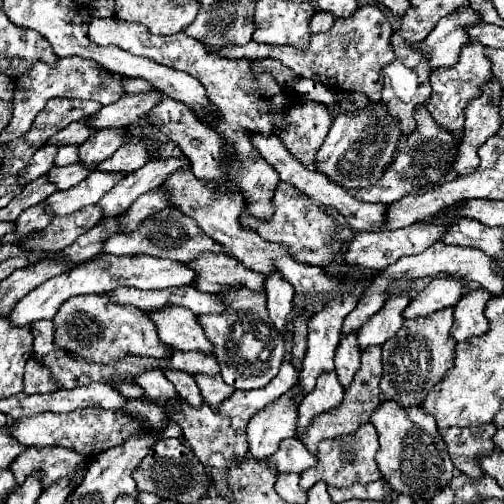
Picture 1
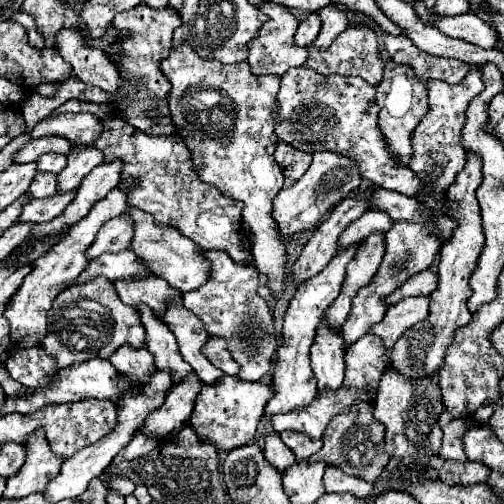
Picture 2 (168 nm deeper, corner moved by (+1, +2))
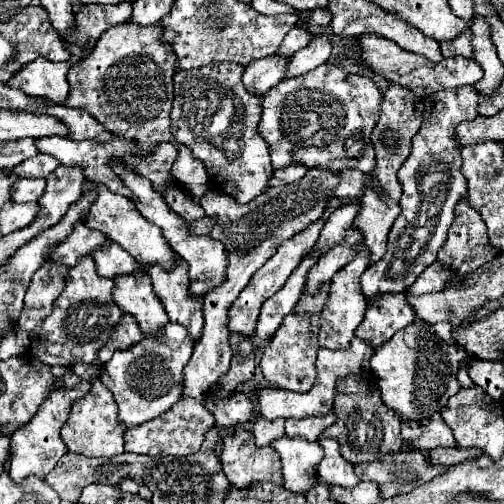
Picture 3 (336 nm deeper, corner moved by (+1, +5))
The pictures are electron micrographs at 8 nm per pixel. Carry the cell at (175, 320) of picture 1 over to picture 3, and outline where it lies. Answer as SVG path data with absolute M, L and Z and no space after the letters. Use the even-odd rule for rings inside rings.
M116 242L104 246L104 250L96 250L92 258L96 262L98 274L104 278L114 280L118 276L134 276L138 270L138 262L130 254L126 254Z

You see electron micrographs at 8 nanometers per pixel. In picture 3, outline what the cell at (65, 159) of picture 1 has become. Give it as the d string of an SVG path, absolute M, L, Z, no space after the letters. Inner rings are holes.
M38 154L36 158L30 158L30 160L22 162L20 166L12 168L12 172L18 174L20 178L46 178L58 166L60 166L60 162L56 158L52 158L50 154Z

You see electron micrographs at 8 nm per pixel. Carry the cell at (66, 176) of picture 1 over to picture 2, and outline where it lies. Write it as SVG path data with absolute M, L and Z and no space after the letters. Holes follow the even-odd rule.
M36 173L28 193L34 199L44 199L44 197L56 195L56 175L52 175L52 173Z

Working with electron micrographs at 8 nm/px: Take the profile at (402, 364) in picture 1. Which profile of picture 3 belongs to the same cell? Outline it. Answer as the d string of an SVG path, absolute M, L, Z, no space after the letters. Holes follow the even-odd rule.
M468 196L460 198L460 202L454 208L454 222L452 222L452 226L448 230L448 238L446 238L444 246L438 252L438 262L442 266L446 266L448 270L452 270L452 274L454 274L450 278L450 282L448 282L446 288L452 288L452 286L462 284L466 280L466 276L474 274L480 266L492 262L494 258L496 258L496 248L488 240L488 234L486 234L486 226L484 226L482 216L470 206Z

